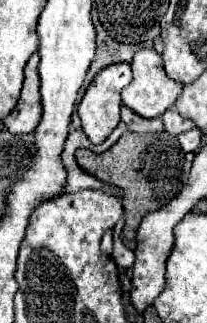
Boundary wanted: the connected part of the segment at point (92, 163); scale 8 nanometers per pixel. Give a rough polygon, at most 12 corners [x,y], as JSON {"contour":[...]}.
{"contour":[[125,132],[103,154],[75,152],[123,188],[123,242],[183,188],[185,154],[167,132]]}

